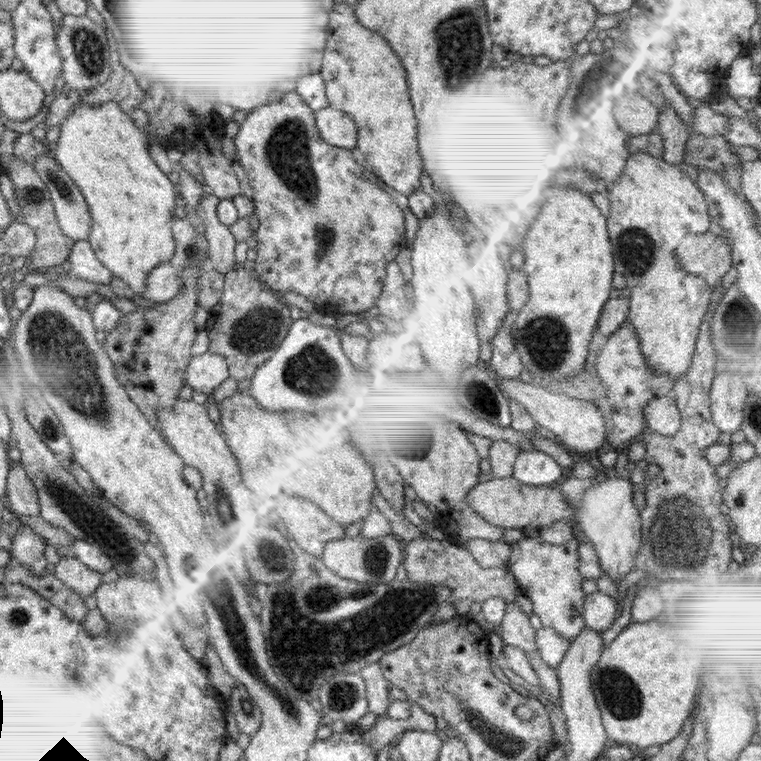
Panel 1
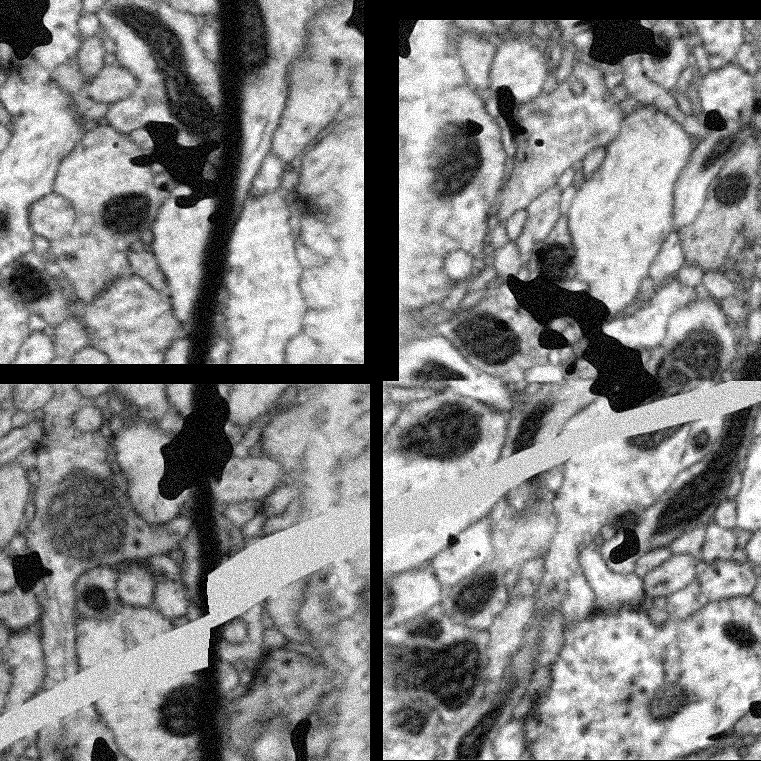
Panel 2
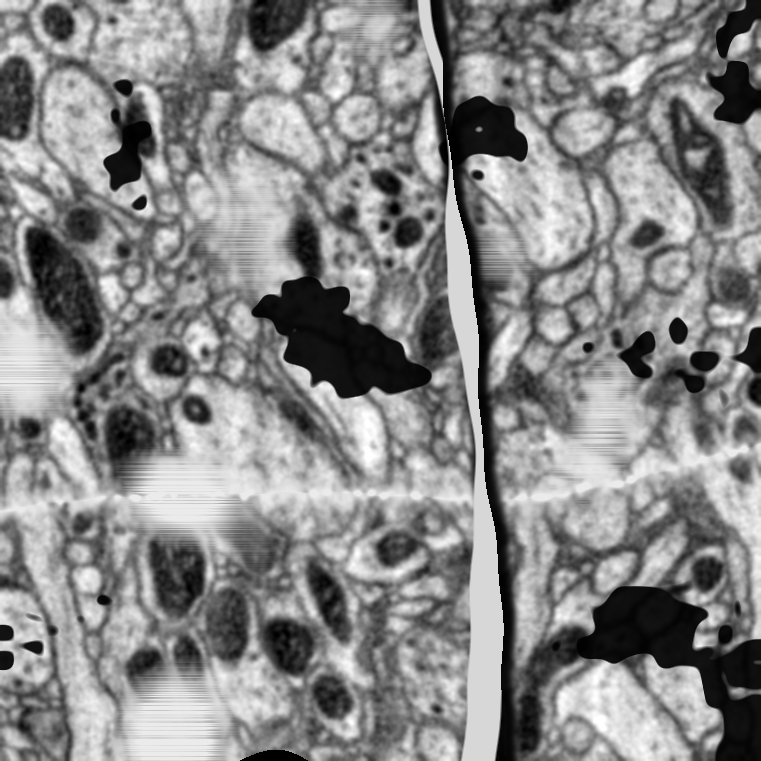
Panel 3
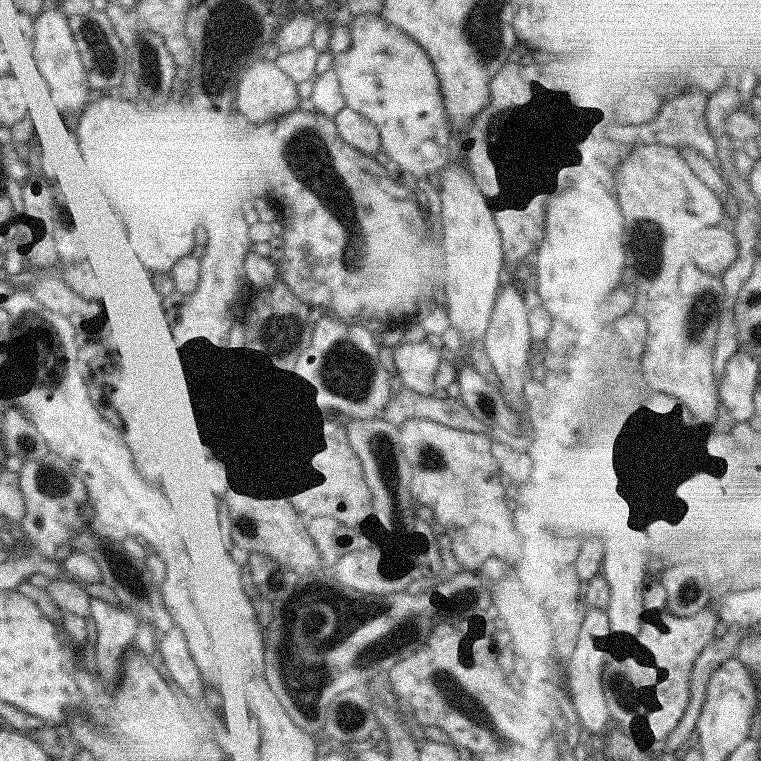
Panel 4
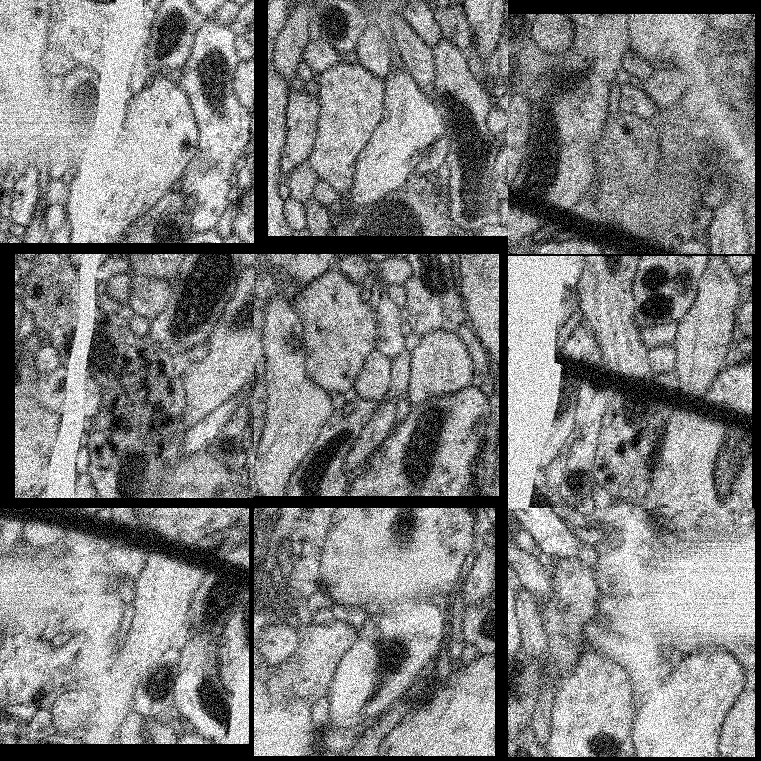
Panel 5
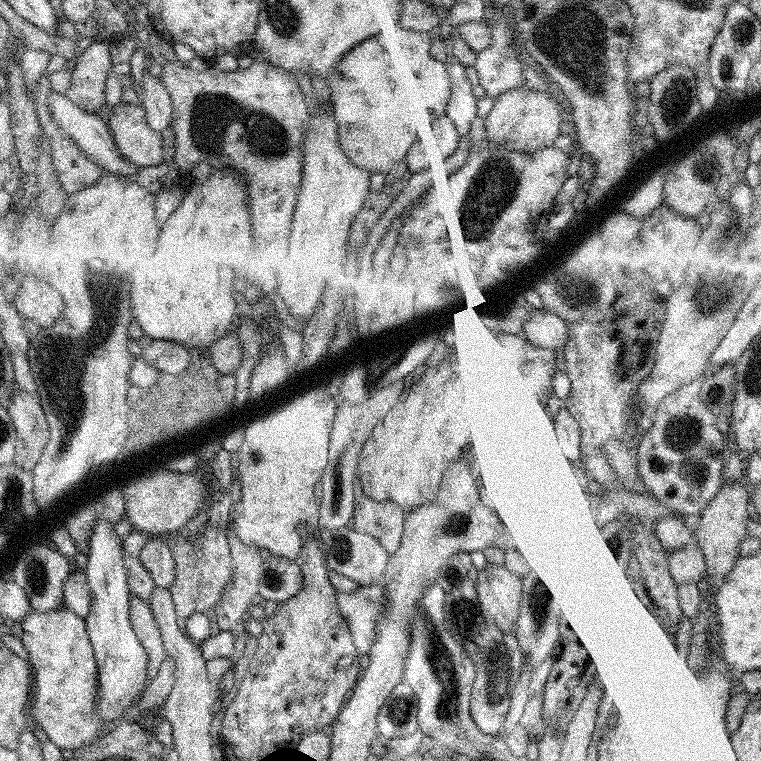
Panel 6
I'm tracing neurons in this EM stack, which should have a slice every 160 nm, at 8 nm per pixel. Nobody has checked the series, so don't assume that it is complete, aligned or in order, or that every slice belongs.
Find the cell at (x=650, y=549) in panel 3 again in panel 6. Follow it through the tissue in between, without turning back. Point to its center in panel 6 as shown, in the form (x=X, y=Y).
(x=140, y=617)

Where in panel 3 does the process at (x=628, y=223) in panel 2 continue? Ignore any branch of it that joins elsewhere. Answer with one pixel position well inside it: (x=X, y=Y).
(x=79, y=126)

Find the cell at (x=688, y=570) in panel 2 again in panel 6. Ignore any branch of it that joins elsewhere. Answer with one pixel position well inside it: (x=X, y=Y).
(x=688, y=565)

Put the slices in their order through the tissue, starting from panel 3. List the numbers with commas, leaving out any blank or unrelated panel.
3, 5, 6, 4, 1, 2

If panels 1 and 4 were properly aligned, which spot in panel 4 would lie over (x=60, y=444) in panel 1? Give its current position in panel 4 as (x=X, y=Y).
(x=43, y=454)

